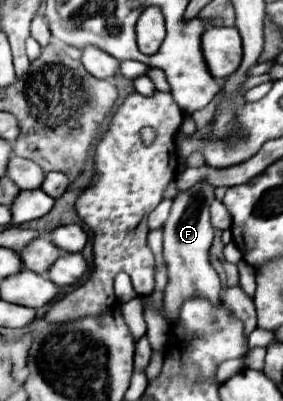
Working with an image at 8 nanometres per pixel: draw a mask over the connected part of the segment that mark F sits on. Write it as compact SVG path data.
M199 182L189 190L177 194L171 214L163 226L165 232L165 262L169 270L169 284L165 288L165 312L169 322L177 322L177 310L181 302L193 294L201 294L211 302L219 302L221 282L213 266L209 264L209 248L213 242L213 226L209 220L209 204L215 200L215 186Z

